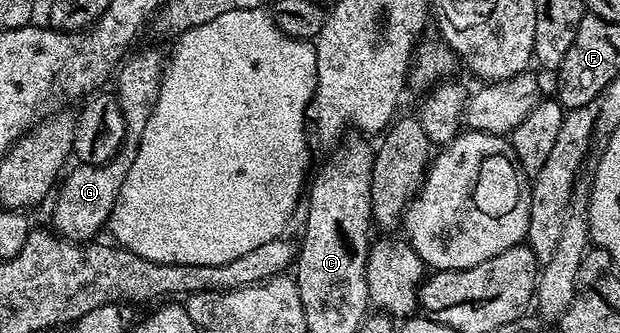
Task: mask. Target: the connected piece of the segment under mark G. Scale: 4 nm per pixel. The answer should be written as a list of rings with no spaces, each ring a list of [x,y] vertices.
[[[140,50],[134,54],[119,67],[114,78],[114,93],[122,108],[122,120],[126,124],[124,145],[109,162],[101,166],[73,165],[73,170],[69,169],[63,175],[55,191],[56,203],[52,206],[52,222],[56,225],[54,230],[59,237],[69,242],[91,243],[95,239],[92,237],[107,222],[109,225],[116,208],[116,197],[118,192],[122,192],[122,184],[126,184],[126,172],[130,172],[130,164],[134,164],[134,156],[138,156],[142,132],[146,132],[146,124],[156,107],[160,81],[163,80],[166,69],[165,55],[160,55],[156,50]]]

